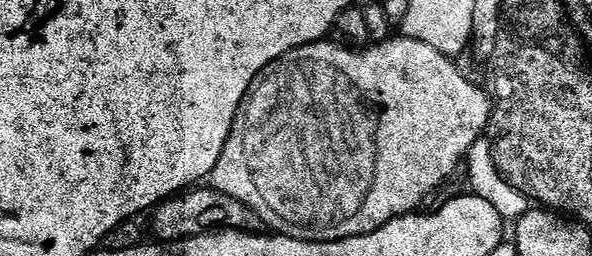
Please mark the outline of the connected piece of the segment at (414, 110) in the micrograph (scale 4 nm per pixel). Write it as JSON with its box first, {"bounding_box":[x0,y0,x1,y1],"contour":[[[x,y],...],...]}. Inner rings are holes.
{"bounding_box":[211,34,491,240],"contour":[[[401,34],[399,38],[390,38],[374,43],[372,46],[364,50],[354,50],[348,46],[342,46],[340,43],[334,42],[318,42],[316,44],[305,44],[302,48],[291,50],[287,54],[283,54],[278,60],[272,60],[259,75],[253,79],[253,84],[247,90],[247,94],[243,98],[243,102],[237,111],[237,117],[233,123],[231,134],[227,138],[227,142],[223,146],[223,154],[219,154],[219,162],[214,166],[211,173],[211,186],[216,192],[227,194],[231,198],[235,198],[239,202],[243,202],[247,206],[251,206],[251,210],[255,210],[255,214],[259,214],[262,225],[266,229],[272,230],[274,233],[290,236],[296,240],[342,240],[343,238],[351,238],[352,236],[362,236],[363,234],[371,234],[375,230],[379,230],[387,222],[394,220],[396,216],[408,216],[417,208],[457,167],[462,167],[463,161],[468,157],[471,146],[475,141],[482,139],[483,133],[488,129],[489,117],[491,115],[491,96],[488,91],[485,92],[477,84],[472,84],[459,69],[456,68],[454,61],[448,56],[444,56],[439,50],[435,50],[433,46],[427,46],[425,42],[412,40],[410,36]]]}

